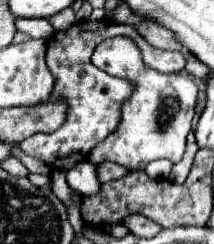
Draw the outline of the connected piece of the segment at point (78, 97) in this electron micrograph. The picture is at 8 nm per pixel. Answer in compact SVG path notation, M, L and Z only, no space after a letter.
M102 19L102 21L78 21L70 29L54 33L54 37L48 41L46 65L54 75L54 91L48 101L60 101L60 99L66 101L66 105L68 105L66 121L52 133L34 133L34 135L26 137L20 143L20 147L26 155L40 159L50 169L72 169L76 163L86 161L90 149L94 145L98 145L98 141L106 139L116 129L116 125L120 121L120 107L132 93L130 83L126 83L124 79L116 79L92 65L92 61L90 61L92 51L104 39L116 37L116 35L130 37L132 41L136 41L138 49L142 51L144 63L160 73L178 73L186 65L182 51L164 51L164 49L152 47L136 33L134 27L122 25L122 23L110 23L106 19Z

